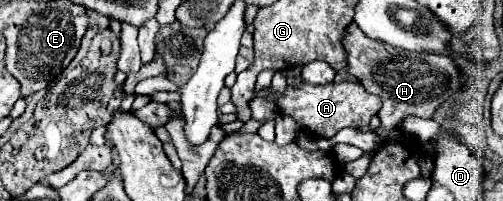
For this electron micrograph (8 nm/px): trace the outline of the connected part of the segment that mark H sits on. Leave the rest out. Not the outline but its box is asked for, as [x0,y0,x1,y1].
[342,22,462,128]

